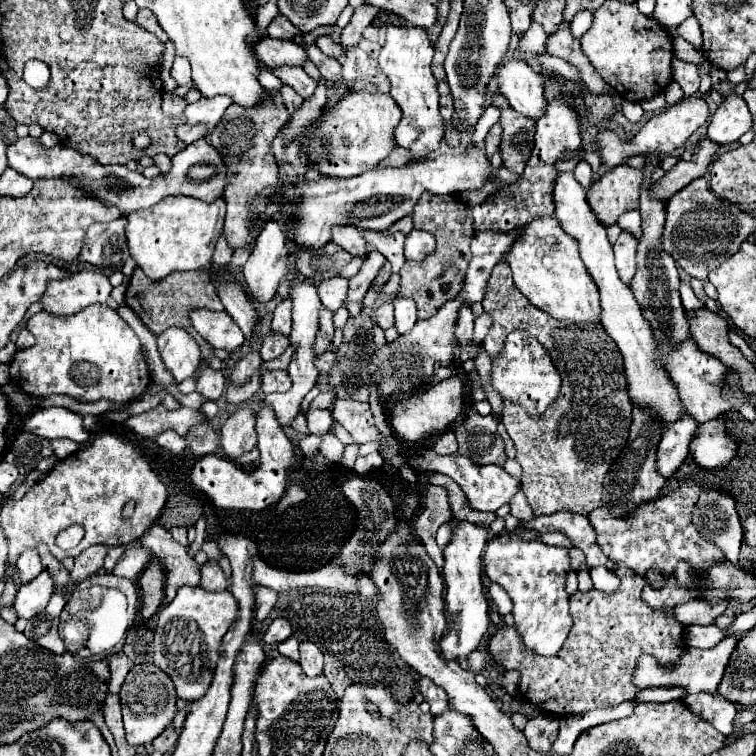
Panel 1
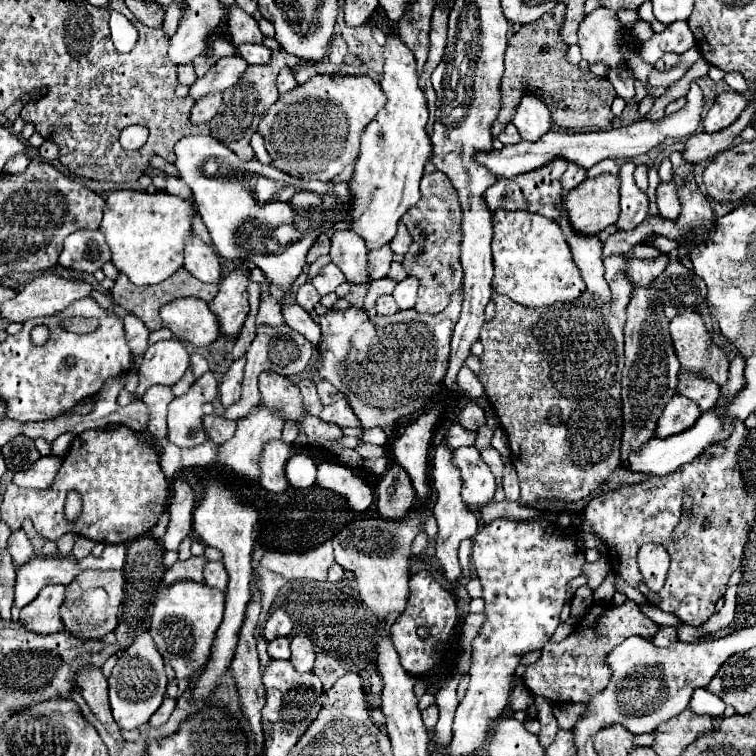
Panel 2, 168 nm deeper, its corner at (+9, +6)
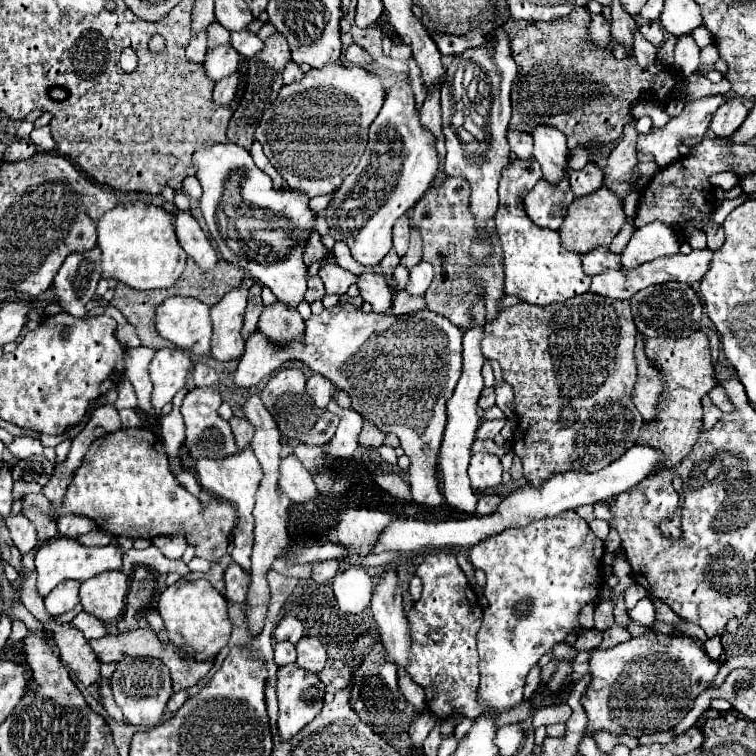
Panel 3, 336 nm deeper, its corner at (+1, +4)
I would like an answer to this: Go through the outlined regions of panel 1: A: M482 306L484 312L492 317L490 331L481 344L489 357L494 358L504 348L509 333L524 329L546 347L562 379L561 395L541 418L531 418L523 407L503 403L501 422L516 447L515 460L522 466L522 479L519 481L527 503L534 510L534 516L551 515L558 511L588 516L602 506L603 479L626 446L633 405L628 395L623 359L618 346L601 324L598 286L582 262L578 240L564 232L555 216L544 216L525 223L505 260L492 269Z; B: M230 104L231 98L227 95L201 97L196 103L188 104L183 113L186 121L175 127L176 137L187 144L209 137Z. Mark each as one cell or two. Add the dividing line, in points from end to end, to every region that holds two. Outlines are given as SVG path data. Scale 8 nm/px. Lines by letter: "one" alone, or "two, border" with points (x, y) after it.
A: two, border (504, 261), (515, 286), (534, 307), (553, 318), (600, 324)
B: two, border (185, 122), (200, 125), (204, 129), (206, 136)

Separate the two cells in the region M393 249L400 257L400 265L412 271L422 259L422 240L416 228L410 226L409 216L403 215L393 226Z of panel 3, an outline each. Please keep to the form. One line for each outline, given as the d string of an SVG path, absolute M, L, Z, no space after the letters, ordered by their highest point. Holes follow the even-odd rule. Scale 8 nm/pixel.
M403 215L393 226L393 249L396 251L399 257L404 257L407 254L407 250L410 244L410 232L412 226L410 226L409 216Z
M412 228L410 232L410 244L407 254L400 257L400 265L403 265L408 271L412 271L413 267L417 265L422 259L422 240L416 228Z

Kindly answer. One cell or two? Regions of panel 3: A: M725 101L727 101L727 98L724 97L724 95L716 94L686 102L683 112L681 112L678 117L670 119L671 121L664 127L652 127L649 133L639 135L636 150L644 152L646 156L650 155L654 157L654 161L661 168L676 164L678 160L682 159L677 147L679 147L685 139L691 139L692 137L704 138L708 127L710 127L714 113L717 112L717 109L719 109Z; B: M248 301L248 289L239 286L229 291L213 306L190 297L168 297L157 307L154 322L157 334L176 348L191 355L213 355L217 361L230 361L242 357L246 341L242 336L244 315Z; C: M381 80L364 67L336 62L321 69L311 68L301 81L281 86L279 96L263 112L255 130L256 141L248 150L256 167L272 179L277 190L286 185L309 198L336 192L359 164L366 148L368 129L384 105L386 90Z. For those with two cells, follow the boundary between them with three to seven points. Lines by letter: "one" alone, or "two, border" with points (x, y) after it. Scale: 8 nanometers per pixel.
A: one
B: two, border (210, 306), (211, 329), (210, 351)
C: two, border (256, 139), (262, 146), (262, 151), (266, 158), (285, 184)

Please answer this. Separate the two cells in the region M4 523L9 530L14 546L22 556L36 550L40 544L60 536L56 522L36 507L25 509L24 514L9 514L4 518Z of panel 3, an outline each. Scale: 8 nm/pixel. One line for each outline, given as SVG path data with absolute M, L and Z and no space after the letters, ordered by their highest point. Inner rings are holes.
M36 507L25 509L24 516L35 525L35 530L40 544L47 543L51 539L60 536L56 522L47 518L47 516Z
M9 514L7 518L4 518L4 523L9 530L14 546L17 547L22 556L40 547L35 525L24 514Z

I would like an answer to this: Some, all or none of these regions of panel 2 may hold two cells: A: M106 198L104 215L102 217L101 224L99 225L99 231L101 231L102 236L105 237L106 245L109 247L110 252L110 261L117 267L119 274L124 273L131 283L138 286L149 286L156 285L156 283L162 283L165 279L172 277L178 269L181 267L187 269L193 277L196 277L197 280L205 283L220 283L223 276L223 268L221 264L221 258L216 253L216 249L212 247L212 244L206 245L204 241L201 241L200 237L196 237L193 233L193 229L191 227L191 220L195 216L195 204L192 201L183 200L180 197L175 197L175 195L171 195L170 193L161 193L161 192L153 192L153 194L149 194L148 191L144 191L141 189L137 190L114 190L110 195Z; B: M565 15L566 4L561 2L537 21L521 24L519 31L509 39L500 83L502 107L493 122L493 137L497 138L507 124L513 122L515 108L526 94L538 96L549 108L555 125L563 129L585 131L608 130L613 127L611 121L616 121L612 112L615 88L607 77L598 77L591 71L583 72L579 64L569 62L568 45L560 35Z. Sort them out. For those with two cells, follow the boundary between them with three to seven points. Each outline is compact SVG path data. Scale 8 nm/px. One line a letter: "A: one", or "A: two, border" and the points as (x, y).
A: two, border (193, 235), (184, 243), (183, 266)
B: one

